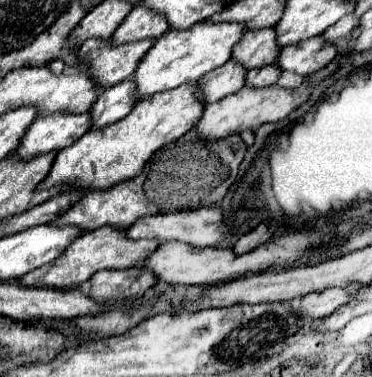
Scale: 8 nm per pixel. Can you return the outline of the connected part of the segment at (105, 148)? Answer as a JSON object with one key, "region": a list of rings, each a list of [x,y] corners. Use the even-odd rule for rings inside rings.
{"region":[[[195,83],[181,85],[175,93],[155,93],[155,97],[147,97],[147,101],[139,101],[133,111],[115,121],[115,125],[107,125],[107,129],[99,129],[99,133],[87,131],[79,141],[71,147],[61,149],[59,157],[53,163],[49,177],[41,183],[43,189],[57,185],[57,183],[71,183],[73,189],[109,189],[121,181],[135,177],[147,159],[167,141],[175,141],[187,131],[203,115],[205,105],[195,101]]]}

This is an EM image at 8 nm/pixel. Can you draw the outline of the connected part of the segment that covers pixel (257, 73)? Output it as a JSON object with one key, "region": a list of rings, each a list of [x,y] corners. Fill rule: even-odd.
{"region":[[[271,63],[271,65],[259,67],[259,69],[251,69],[247,73],[247,83],[245,85],[249,85],[249,87],[269,87],[269,85],[277,83],[279,75],[281,75],[279,65]]]}

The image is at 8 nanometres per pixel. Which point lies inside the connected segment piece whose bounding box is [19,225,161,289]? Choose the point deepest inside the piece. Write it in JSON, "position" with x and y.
{"position":[107,248]}

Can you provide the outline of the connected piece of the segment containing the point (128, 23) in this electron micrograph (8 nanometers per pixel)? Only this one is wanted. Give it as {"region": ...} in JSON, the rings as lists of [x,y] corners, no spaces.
{"region":[[[135,5],[135,9],[127,15],[121,27],[113,33],[115,43],[141,41],[141,39],[159,39],[169,29],[167,19],[161,13],[151,13],[145,5]]]}

